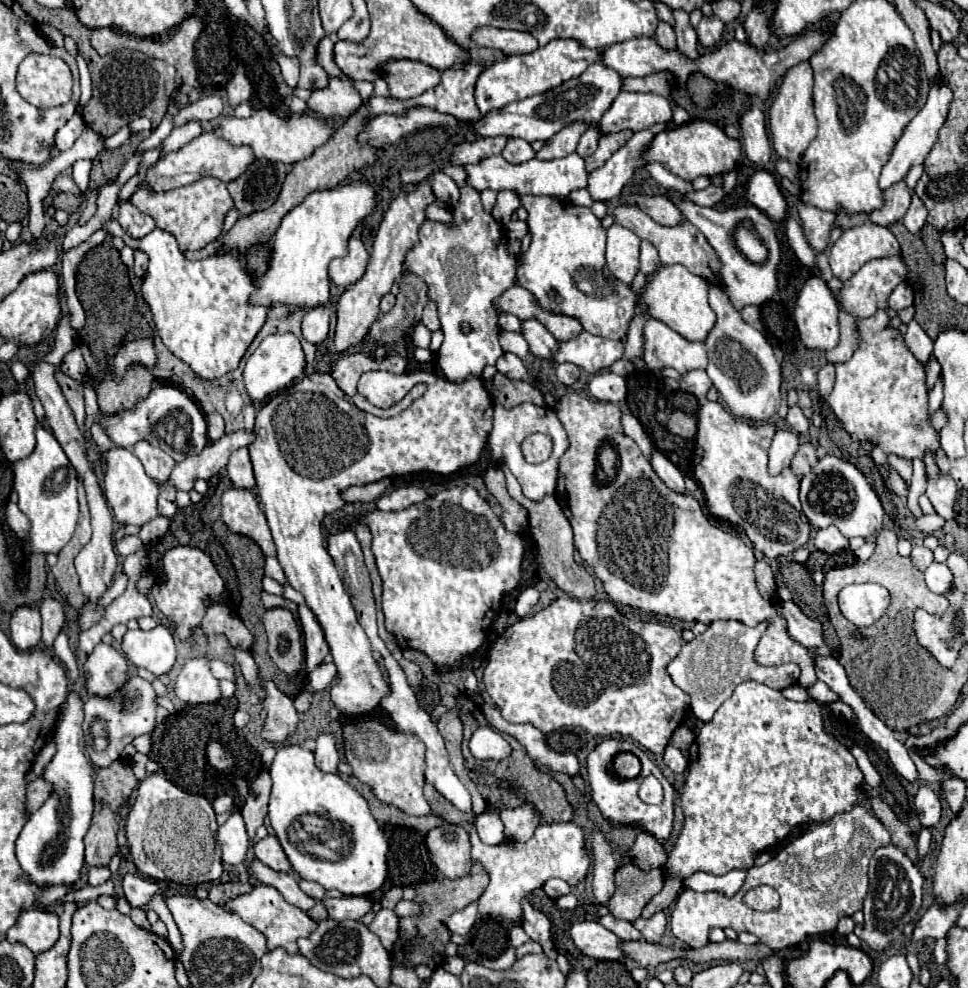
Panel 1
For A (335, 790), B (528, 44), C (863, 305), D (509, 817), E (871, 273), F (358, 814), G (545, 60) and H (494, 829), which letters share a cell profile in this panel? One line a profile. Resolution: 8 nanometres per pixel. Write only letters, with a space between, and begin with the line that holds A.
A F
B
C E
D
G
H

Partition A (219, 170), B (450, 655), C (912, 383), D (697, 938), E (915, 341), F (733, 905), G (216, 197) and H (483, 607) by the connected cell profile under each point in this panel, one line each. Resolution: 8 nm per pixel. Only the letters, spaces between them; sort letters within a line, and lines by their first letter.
A
B H
C
D F
E
G

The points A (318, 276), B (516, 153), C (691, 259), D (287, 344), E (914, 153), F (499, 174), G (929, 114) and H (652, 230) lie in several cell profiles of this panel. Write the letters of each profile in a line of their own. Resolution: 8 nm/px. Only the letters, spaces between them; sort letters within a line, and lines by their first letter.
A
B
C H
D
E G
F

